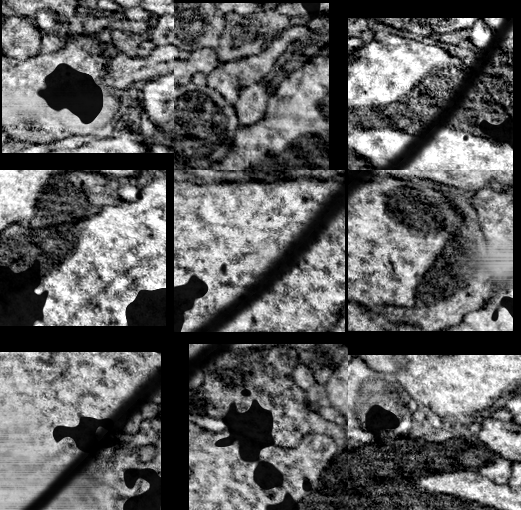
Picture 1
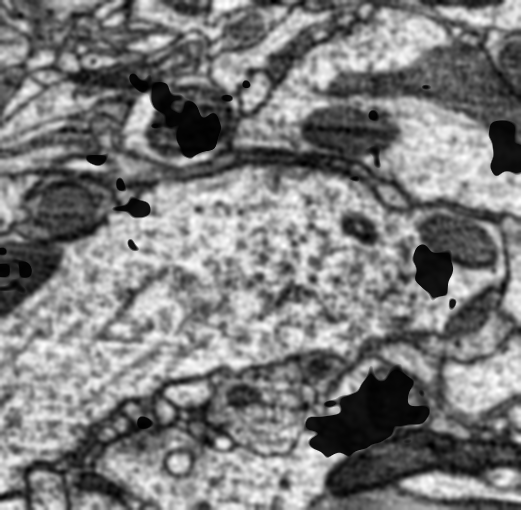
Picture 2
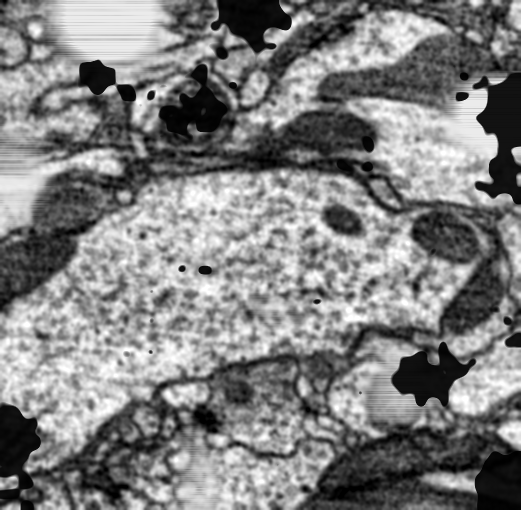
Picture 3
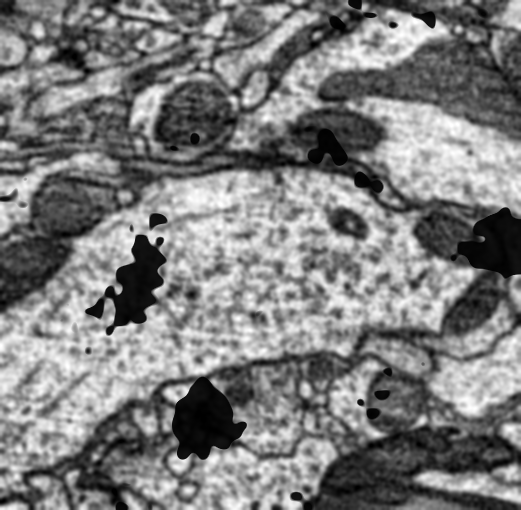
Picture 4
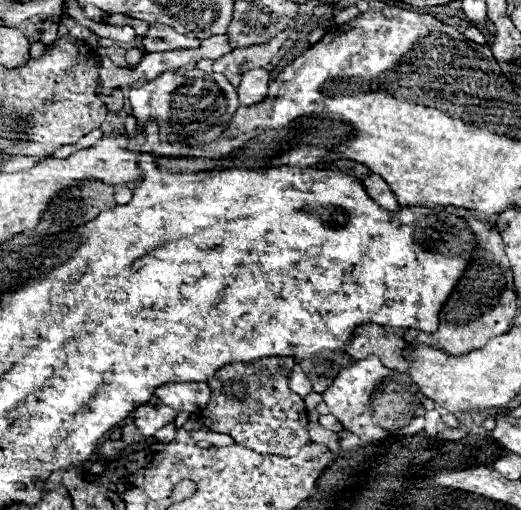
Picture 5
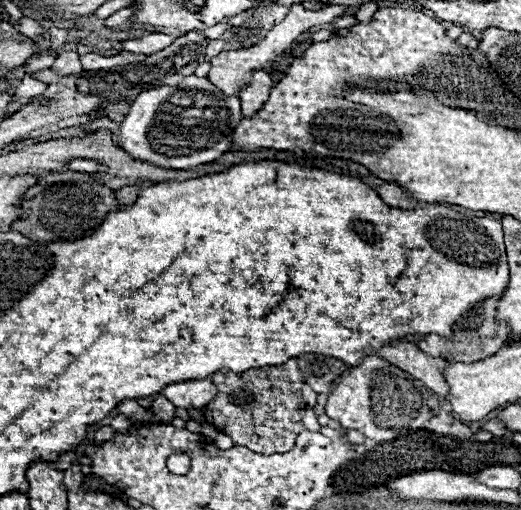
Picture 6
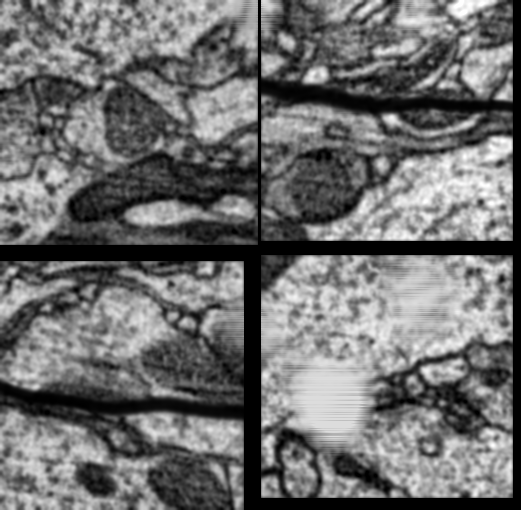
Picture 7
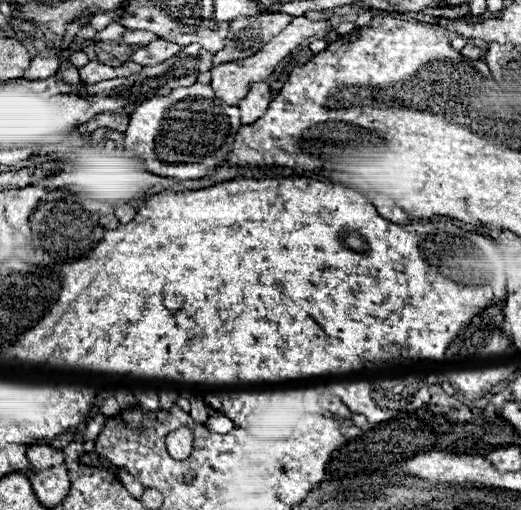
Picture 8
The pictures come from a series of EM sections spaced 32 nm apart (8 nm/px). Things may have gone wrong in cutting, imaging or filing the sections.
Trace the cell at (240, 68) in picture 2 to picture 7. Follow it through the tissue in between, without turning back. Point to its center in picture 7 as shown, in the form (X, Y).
(482, 70)

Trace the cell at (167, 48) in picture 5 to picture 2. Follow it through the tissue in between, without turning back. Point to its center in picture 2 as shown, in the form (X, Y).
(155, 41)

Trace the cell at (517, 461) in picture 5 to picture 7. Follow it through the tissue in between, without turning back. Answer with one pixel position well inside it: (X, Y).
(235, 206)

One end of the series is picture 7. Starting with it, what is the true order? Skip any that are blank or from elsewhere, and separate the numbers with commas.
7, 6, 2, 8, 4, 3, 1, 5

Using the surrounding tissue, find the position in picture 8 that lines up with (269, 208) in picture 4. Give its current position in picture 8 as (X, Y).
(269, 223)

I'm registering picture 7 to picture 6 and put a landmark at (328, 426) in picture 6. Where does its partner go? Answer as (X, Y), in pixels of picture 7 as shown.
(65, 150)

